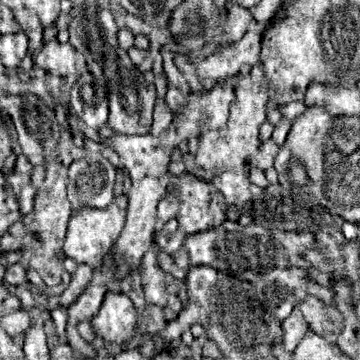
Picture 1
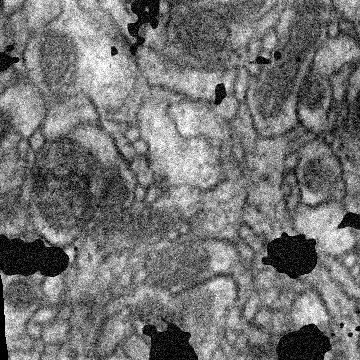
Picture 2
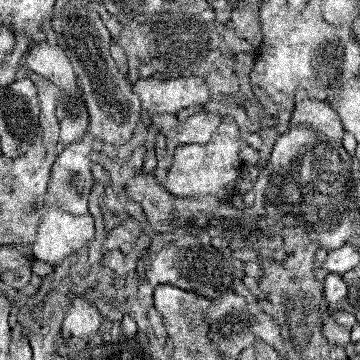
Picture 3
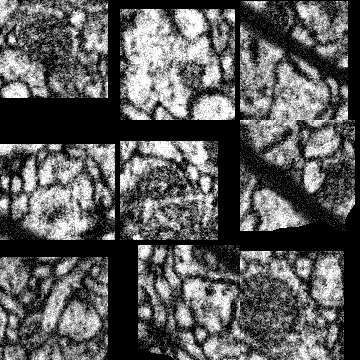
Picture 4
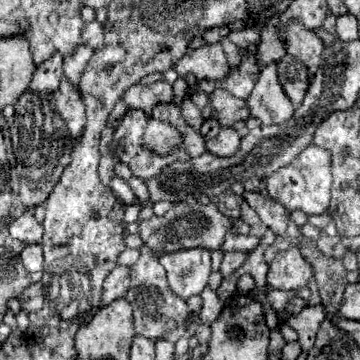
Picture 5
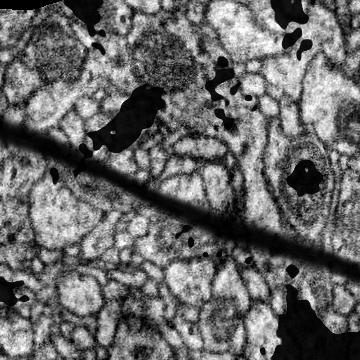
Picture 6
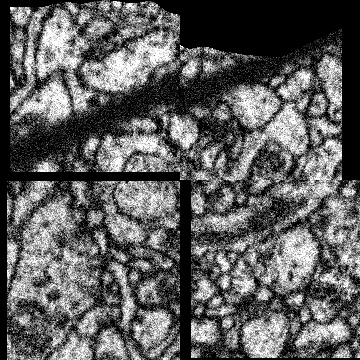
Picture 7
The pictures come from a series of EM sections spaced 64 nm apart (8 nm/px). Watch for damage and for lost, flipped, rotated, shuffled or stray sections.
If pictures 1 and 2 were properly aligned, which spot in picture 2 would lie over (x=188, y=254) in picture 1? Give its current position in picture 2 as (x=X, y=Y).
(x=231, y=262)

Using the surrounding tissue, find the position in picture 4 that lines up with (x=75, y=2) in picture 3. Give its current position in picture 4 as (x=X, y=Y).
(x=40, y=5)

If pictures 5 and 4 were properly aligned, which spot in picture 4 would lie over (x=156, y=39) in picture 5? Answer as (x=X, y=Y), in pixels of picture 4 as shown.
(x=282, y=345)

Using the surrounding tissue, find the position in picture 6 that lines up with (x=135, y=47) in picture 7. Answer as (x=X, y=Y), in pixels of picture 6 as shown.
(x=245, y=13)

